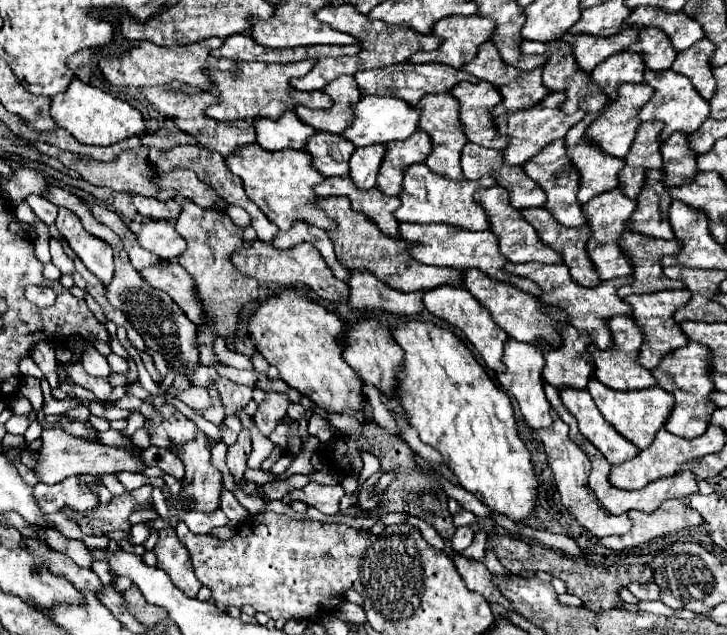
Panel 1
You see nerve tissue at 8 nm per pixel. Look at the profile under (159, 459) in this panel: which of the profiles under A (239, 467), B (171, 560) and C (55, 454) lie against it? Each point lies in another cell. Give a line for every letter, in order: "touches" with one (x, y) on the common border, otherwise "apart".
A: apart
B: apart
C: touches (143, 459)

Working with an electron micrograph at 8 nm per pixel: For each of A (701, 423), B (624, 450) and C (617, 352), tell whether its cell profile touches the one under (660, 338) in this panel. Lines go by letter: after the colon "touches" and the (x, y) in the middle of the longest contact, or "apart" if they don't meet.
A: touches (666, 353)
B: apart
C: touches (640, 345)

